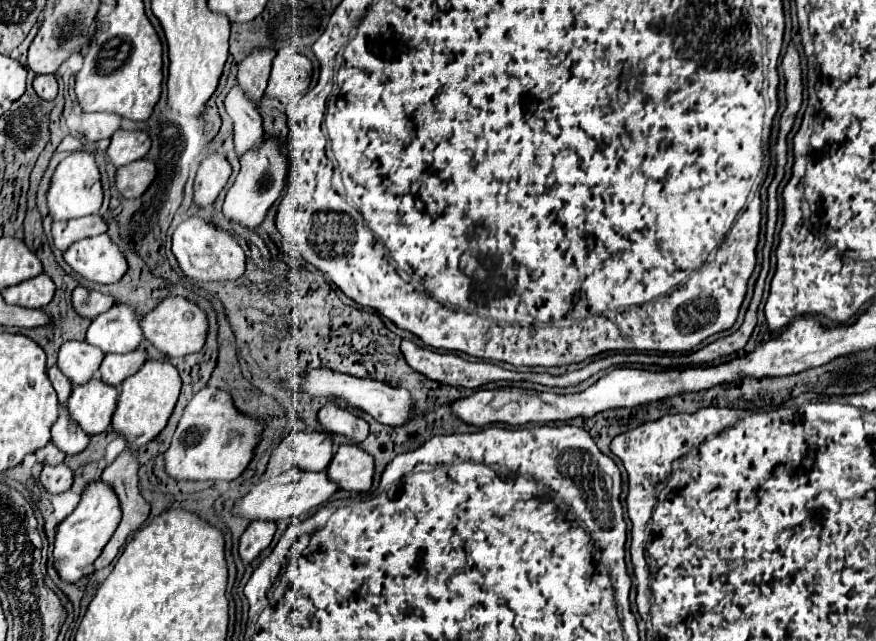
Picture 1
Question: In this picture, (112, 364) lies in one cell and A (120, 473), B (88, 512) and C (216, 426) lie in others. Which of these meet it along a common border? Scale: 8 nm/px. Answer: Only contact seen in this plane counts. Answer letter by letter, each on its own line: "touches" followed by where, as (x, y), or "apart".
A: apart
B: apart
C: apart

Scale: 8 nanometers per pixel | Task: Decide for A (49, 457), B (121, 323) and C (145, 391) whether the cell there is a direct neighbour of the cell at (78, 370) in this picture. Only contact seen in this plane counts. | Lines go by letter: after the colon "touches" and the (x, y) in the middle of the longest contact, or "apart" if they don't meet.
A: apart
B: touches (95, 346)
C: apart

